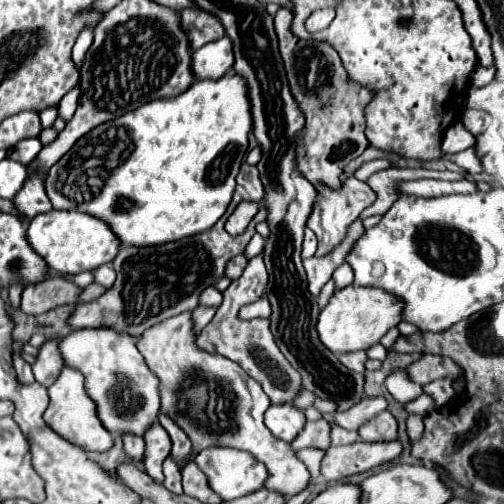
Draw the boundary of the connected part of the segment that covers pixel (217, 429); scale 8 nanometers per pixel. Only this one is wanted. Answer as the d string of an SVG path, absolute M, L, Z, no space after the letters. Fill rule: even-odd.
M191 311L169 317L147 329L143 339L139 337L137 349L161 379L161 411L187 433L195 453L201 453L207 447L235 447L251 453L267 467L269 477L265 481L265 489L285 497L293 497L307 489L311 479L307 465L297 457L289 443L277 441L263 423L263 413L271 405L269 397L235 361L227 361L223 355L199 349ZM191 371L201 373L197 375L197 383L195 379L187 379ZM201 389L205 389L205 395L199 395Z

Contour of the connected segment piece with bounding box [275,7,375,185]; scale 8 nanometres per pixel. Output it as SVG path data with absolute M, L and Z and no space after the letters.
M285 7L275 13L275 31L291 93L295 93L307 117L307 129L303 129L303 137L299 137L299 169L303 169L303 175L313 185L319 181L337 185L339 177L345 173L345 165L369 147L363 109L367 107L367 101L373 101L375 93L347 77L337 51L329 43L297 39L289 29L291 19L293 15Z

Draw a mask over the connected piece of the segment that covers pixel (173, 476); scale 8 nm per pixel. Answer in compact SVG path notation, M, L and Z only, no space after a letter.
M171 457L163 463L163 475L165 475L163 485L165 485L171 493L183 494L183 491L181 491L181 471L179 471L179 467L171 461Z

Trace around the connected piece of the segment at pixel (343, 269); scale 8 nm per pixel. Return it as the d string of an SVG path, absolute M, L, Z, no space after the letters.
M343 263L343 265L333 273L333 279L337 281L337 287L339 287L339 289L351 285L351 283L353 283L353 271L351 271L351 267L349 267L347 263Z

